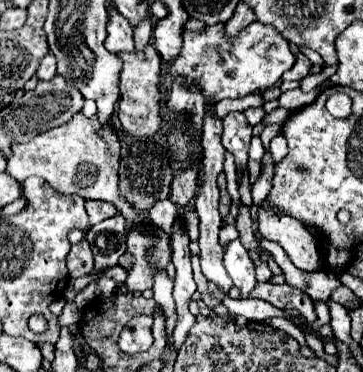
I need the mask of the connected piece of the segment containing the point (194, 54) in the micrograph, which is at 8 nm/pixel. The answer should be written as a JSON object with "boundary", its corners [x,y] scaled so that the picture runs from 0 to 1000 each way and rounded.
{"boundary":[[[694,59],[678,81],[656,86],[645,108],[620,94],[620,65],[562,70],[556,86],[507,81],[501,134],[468,172],[468,204],[496,204],[507,231],[540,226],[562,253],[567,280],[595,280],[617,263],[667,263],[700,247],[749,237],[788,188],[804,183],[815,151],[799,134],[799,113],[771,97],[760,75],[722,59]]]}

